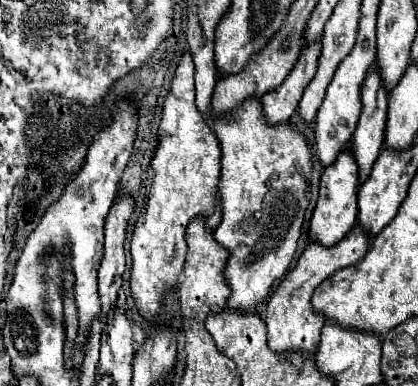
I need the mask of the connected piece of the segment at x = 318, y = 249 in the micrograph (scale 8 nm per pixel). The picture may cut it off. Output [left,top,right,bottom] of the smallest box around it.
[266,223,370,353]

